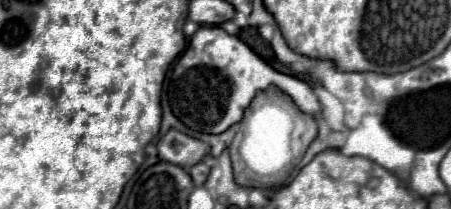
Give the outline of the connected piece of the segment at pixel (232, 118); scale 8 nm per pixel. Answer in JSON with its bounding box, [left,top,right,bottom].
[170,26,322,134]

